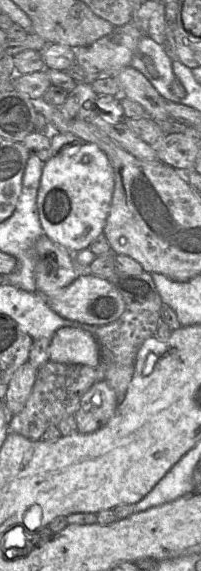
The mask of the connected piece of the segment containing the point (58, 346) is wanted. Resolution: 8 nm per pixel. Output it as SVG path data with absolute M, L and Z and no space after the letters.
M61 327L51 338L49 360L96 368L100 363L97 340L92 333L79 327Z

